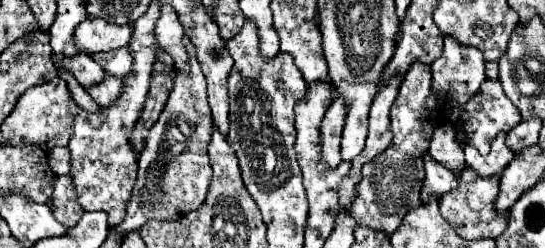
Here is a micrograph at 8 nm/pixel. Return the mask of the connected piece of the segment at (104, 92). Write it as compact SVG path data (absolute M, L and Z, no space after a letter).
M106 77L106 81L102 81L102 85L94 85L94 89L90 89L88 93L90 93L90 97L94 97L94 101L98 101L98 105L110 107L122 95L122 87L124 87L122 79Z

